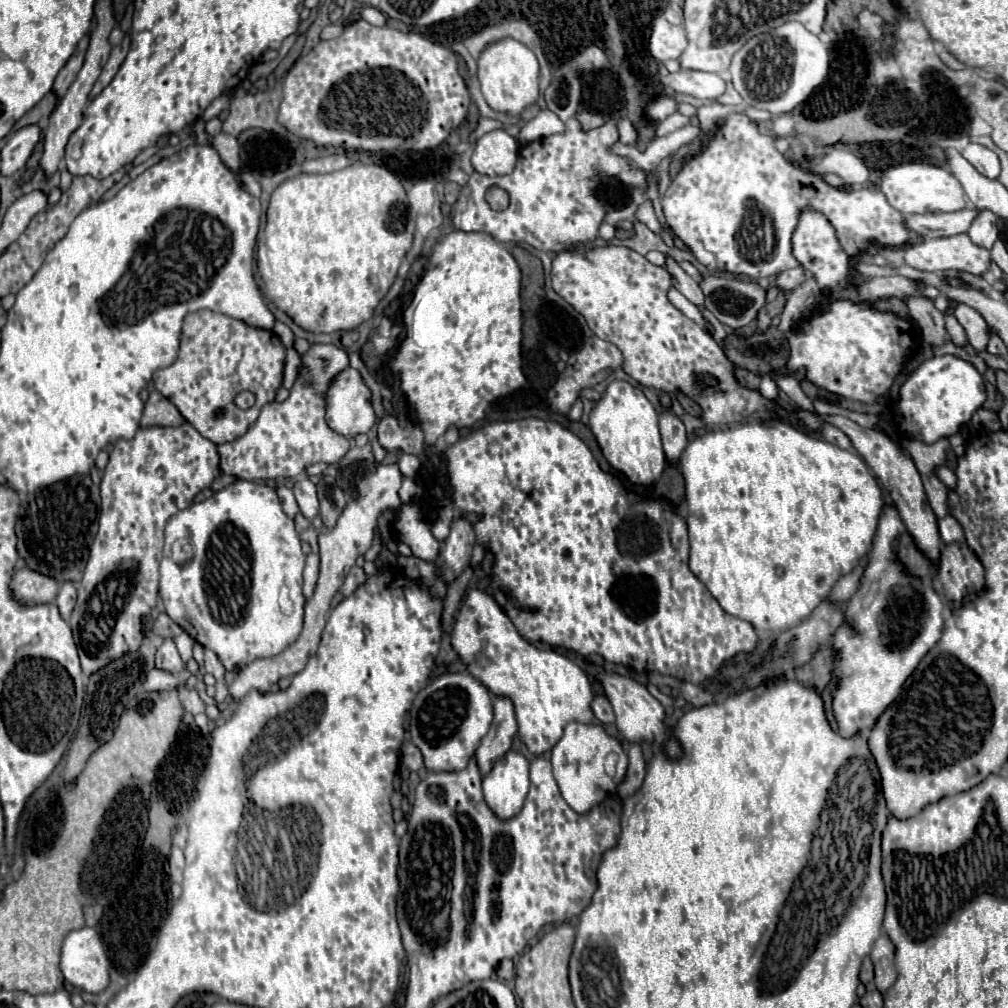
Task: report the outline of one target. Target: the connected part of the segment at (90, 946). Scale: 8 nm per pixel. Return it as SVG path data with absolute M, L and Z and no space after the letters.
M92 927L70 931L62 943L60 971L66 981L86 993L102 993L108 983L110 961L100 935Z

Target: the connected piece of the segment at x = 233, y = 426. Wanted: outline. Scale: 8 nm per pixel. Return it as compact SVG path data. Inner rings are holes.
M204 309L186 315L178 357L170 367L154 373L154 385L178 407L182 417L194 425L202 437L222 445L244 435L258 419L260 409L274 401L282 385L284 359L284 345L272 331L250 327L224 313ZM246 389L256 395L256 403L242 411L234 405L234 397ZM216 413L222 413L222 417Z

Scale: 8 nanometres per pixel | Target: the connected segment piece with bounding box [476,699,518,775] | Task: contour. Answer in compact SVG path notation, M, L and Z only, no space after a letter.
M494 699L494 721L476 751L476 763L482 775L490 773L494 763L506 755L516 733L514 707L510 699Z

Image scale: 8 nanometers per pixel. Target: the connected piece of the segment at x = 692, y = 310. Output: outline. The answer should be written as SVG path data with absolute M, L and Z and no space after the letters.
M672 289L670 293L668 293L668 297L670 297L670 301L686 315L686 317L690 317L690 319L694 319L698 325L706 325L706 319L702 317L702 313L700 313L700 309L694 305L694 303L690 303L684 295L680 295L676 289Z

